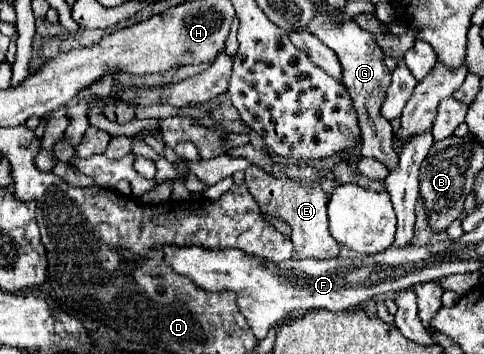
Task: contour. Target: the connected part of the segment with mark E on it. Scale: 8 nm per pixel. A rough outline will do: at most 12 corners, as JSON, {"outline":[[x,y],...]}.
{"outline":[[259,166],[245,184],[261,212],[291,228],[293,260],[337,258],[323,176],[305,186]]}

